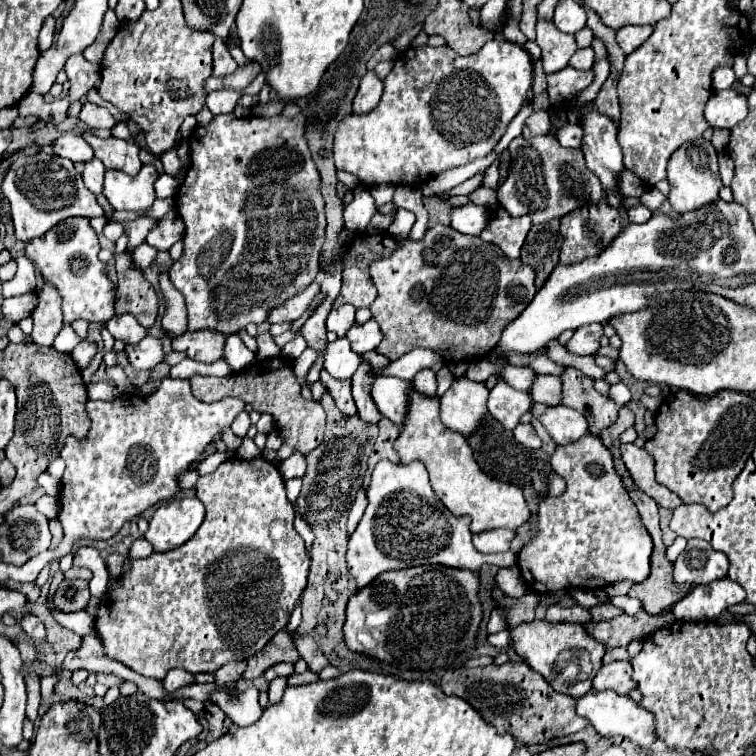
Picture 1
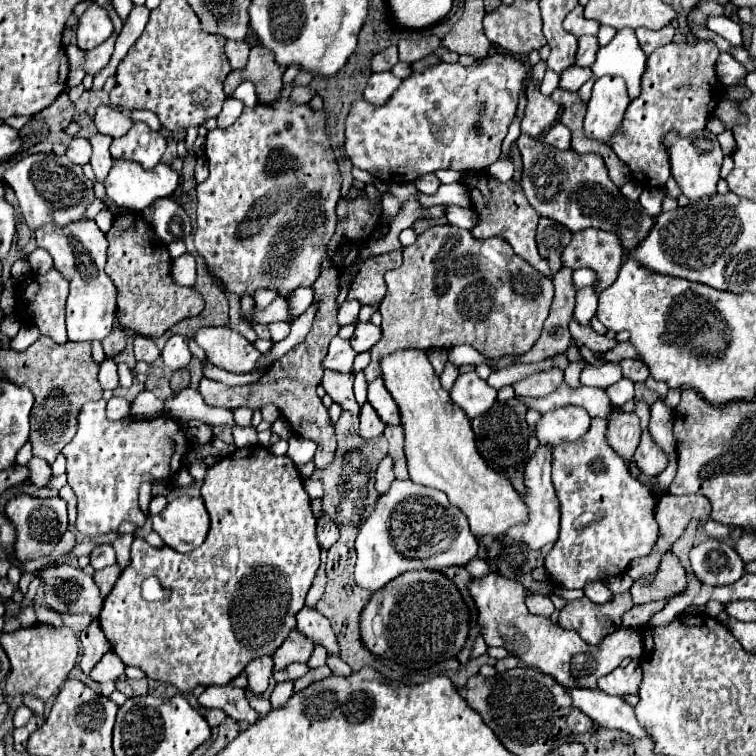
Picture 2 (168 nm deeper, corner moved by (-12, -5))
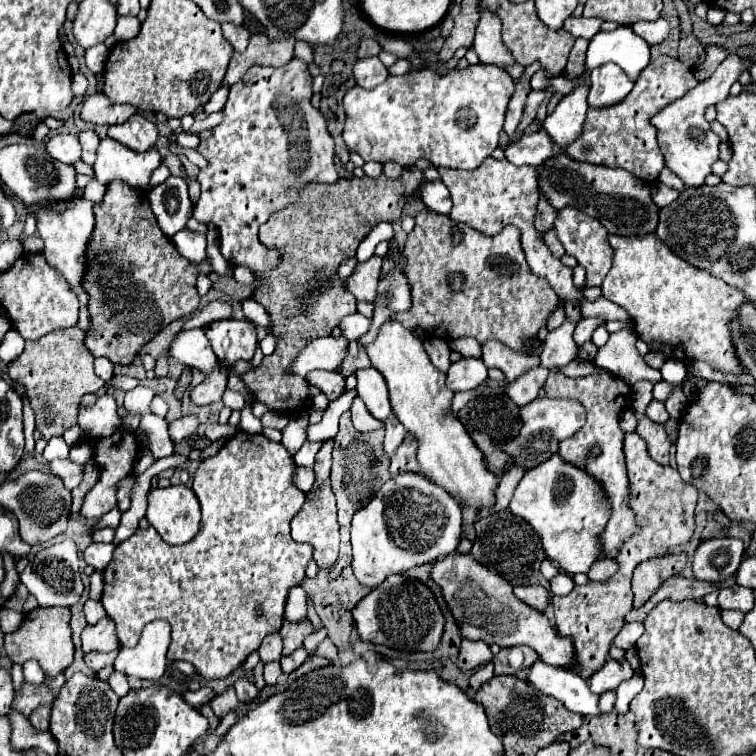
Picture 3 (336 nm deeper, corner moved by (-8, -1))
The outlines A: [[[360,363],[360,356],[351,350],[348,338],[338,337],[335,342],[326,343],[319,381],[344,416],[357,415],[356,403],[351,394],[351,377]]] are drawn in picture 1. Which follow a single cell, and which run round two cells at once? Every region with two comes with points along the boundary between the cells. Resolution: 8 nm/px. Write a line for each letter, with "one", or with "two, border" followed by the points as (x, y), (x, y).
A: two, border (323, 370), (338, 379), (350, 379)

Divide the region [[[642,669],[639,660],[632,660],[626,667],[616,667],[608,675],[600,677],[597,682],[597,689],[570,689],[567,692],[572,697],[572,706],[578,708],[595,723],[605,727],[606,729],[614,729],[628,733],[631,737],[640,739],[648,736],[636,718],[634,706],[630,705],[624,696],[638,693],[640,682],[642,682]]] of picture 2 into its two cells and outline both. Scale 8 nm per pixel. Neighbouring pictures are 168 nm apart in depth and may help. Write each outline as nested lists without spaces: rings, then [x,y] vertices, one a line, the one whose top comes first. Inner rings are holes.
[[[632,660],[628,666],[616,667],[608,675],[600,677],[597,688],[608,695],[628,696],[637,694],[642,676],[639,660]]]
[[[575,688],[567,692],[572,697],[572,706],[598,725],[606,729],[623,731],[636,739],[648,736],[648,732],[640,726],[636,718],[634,706],[630,705],[624,696],[608,695],[599,688]]]

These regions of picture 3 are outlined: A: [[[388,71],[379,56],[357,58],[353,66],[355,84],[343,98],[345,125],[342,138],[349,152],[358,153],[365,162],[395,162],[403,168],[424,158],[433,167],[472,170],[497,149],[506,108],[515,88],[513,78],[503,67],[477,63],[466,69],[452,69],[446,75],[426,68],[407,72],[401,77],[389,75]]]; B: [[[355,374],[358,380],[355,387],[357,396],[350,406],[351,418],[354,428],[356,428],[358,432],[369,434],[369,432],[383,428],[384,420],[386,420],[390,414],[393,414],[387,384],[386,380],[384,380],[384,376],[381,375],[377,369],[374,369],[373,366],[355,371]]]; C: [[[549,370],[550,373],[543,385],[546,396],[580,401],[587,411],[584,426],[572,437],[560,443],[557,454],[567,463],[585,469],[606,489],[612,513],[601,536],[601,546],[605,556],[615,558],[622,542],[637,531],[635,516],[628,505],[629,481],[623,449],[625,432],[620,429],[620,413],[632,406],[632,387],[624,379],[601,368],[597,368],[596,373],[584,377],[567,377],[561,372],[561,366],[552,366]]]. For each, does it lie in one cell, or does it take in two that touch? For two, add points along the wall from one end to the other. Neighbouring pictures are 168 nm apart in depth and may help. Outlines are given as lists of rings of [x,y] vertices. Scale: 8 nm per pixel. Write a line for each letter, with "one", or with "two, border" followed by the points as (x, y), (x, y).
A: two, border (389, 76), (372, 88), (365, 88), (354, 84)
B: two, border (357, 395), (367, 410), (375, 418), (383, 421)
C: one

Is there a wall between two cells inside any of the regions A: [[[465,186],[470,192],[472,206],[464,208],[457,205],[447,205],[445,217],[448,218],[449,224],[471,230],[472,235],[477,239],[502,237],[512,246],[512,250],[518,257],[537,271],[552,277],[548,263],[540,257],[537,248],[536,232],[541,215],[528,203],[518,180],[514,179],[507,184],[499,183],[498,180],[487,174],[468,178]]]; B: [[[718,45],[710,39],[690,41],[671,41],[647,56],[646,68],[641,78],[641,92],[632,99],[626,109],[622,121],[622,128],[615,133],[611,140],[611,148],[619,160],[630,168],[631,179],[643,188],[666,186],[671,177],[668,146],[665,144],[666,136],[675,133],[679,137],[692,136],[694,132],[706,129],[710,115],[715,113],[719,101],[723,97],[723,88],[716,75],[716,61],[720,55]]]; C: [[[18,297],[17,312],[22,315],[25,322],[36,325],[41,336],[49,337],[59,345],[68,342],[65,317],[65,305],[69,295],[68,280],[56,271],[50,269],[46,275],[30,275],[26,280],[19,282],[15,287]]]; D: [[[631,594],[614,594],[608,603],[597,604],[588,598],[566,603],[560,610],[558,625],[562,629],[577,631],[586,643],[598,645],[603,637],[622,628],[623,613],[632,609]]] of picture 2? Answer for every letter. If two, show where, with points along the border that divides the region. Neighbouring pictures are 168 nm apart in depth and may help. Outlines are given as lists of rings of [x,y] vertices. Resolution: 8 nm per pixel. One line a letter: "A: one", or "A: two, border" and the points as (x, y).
A: two, border (471, 208), (478, 215), (475, 225), (471, 230)
B: one
C: one
D: one

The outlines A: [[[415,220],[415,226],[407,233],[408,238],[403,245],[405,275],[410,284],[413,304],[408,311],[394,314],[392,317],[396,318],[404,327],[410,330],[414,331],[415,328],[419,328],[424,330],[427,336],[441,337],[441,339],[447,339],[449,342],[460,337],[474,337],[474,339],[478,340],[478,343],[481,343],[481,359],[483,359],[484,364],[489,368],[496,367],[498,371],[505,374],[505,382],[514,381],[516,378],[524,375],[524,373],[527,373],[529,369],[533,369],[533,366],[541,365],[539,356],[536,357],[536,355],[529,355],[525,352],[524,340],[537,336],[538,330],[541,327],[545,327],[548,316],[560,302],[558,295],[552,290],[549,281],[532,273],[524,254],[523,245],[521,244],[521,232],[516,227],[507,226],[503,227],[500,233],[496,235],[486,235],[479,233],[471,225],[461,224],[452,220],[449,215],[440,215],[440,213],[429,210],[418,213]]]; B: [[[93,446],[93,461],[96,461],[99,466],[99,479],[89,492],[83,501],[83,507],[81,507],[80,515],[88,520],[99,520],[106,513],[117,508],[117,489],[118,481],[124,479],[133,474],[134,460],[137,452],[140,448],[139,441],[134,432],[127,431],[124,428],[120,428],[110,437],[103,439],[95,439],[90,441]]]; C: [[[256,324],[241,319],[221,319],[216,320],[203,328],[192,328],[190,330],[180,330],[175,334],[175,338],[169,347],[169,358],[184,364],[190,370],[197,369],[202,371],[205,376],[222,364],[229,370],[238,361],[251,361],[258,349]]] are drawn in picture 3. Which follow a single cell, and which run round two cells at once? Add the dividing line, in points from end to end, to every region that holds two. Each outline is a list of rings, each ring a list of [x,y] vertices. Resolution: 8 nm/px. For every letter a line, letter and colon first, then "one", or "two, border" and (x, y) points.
A: two, border (481, 344), (486, 339), (496, 339), (515, 350), (524, 351)
B: one
C: two, border (203, 328), (203, 333), (216, 354), (219, 363)

